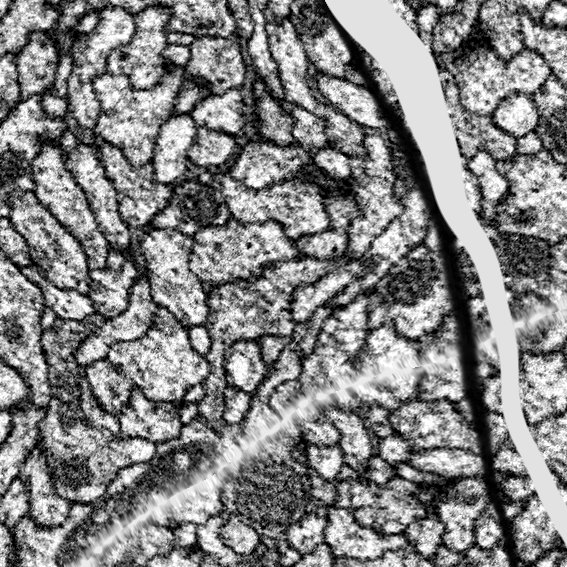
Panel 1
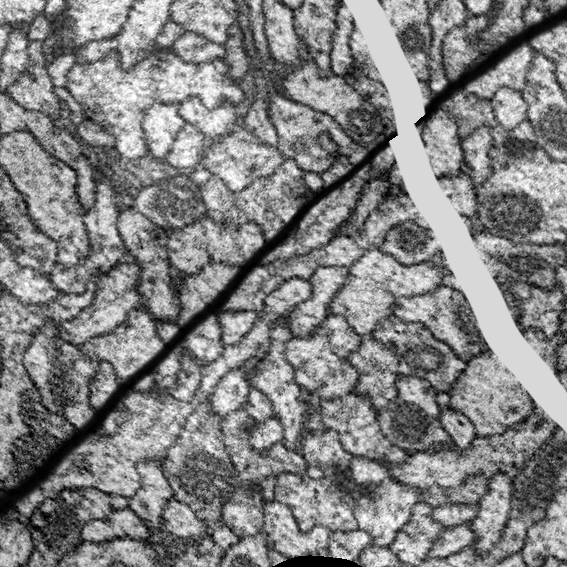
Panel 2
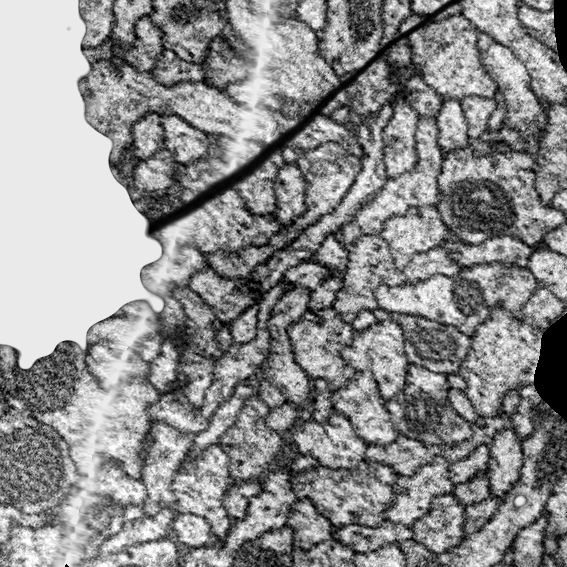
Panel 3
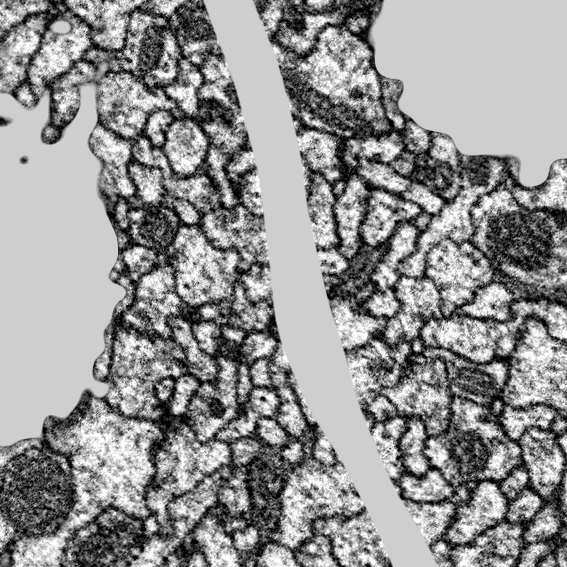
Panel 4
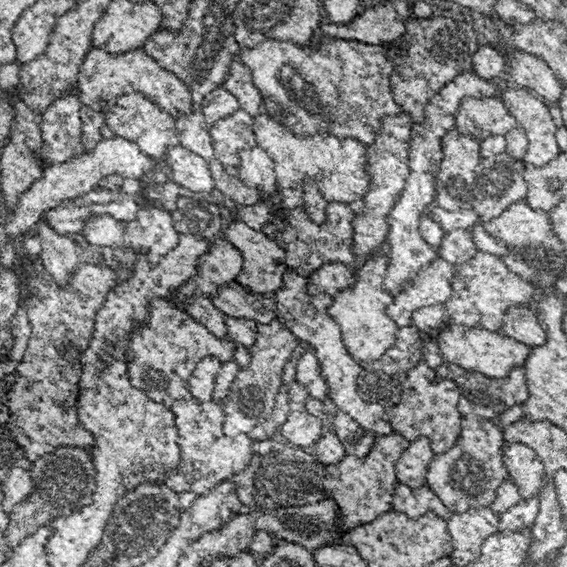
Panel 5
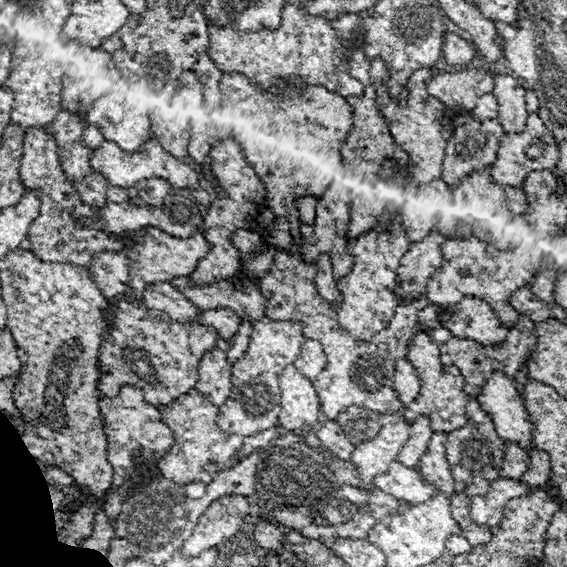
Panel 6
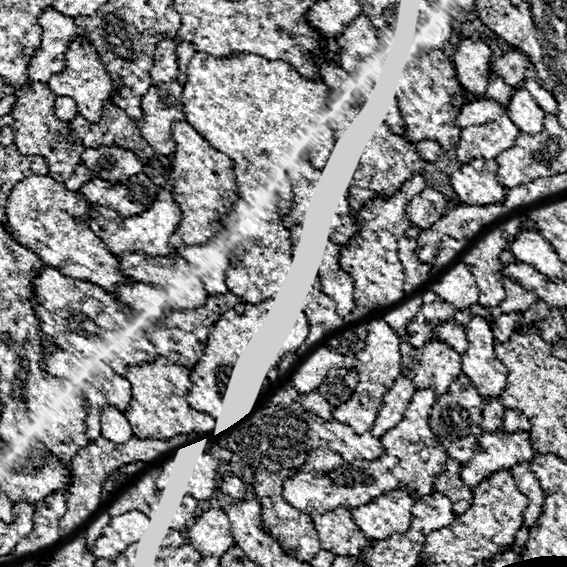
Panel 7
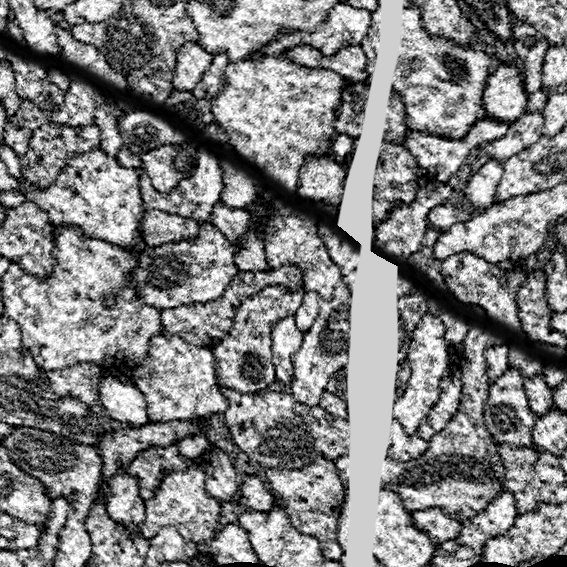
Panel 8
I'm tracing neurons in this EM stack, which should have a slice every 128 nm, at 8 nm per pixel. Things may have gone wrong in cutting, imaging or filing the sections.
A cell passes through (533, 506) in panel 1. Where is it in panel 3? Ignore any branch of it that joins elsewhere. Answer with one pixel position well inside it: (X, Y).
(506, 456)

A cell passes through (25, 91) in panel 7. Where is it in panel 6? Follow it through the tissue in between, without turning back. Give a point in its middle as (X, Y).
(76, 159)

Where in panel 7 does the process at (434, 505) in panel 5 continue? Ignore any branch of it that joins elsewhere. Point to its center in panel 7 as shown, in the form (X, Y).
(269, 430)

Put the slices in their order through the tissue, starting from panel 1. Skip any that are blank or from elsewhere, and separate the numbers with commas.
1, 2, 3, 4, 5, 6, 7, 8

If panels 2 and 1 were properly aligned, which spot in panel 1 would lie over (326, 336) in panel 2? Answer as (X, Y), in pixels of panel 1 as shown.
(372, 347)

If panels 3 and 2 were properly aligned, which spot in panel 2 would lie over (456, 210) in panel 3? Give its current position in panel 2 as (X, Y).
(488, 209)

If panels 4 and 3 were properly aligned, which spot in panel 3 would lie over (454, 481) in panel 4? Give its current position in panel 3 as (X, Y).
(414, 447)

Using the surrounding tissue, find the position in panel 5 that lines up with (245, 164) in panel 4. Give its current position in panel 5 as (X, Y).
(299, 163)

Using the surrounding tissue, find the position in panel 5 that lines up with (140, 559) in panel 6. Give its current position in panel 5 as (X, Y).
(126, 550)

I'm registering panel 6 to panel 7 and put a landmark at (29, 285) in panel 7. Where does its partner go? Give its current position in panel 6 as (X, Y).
(70, 306)

